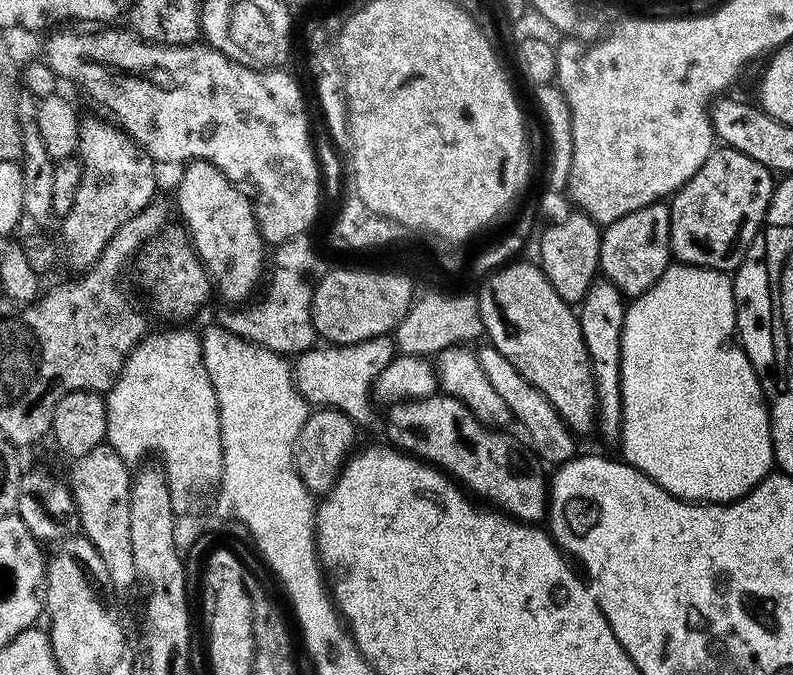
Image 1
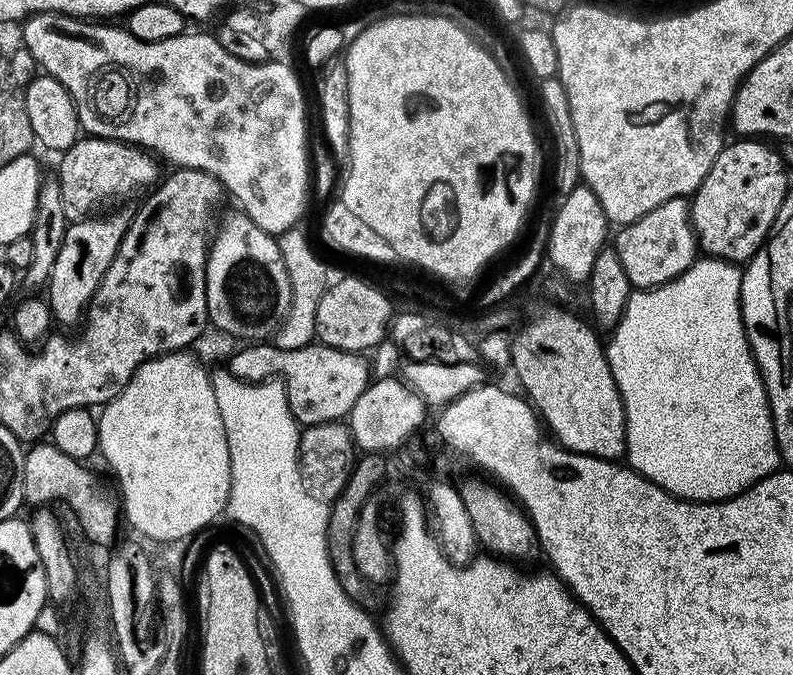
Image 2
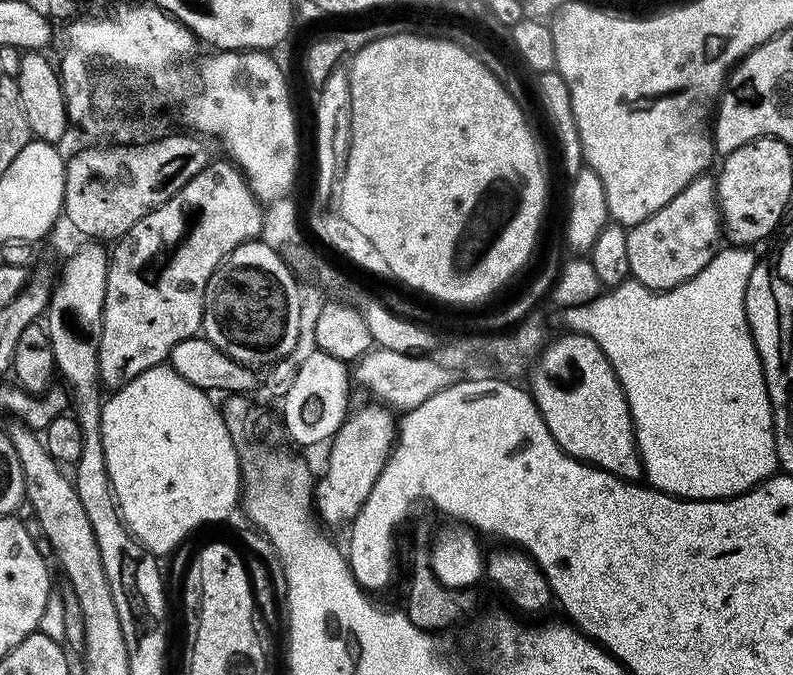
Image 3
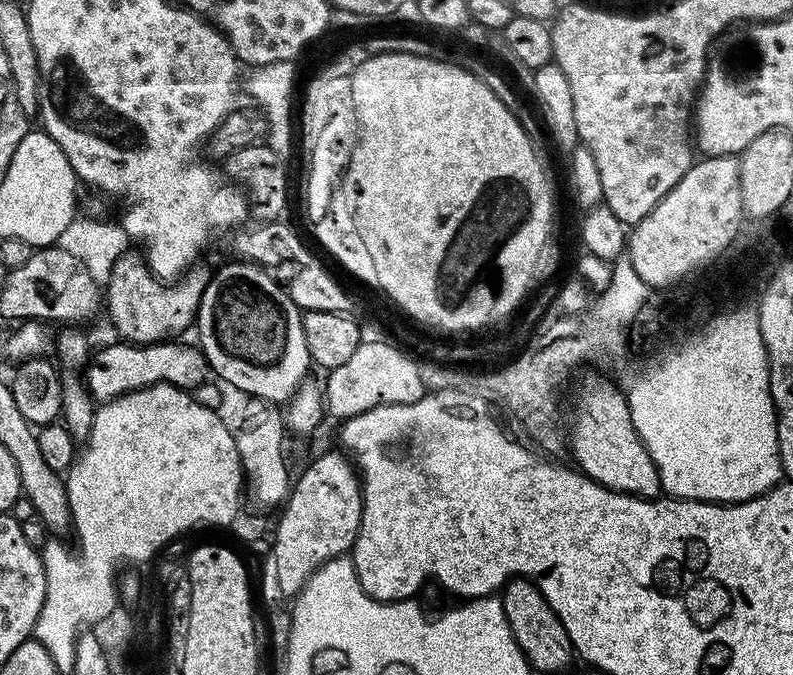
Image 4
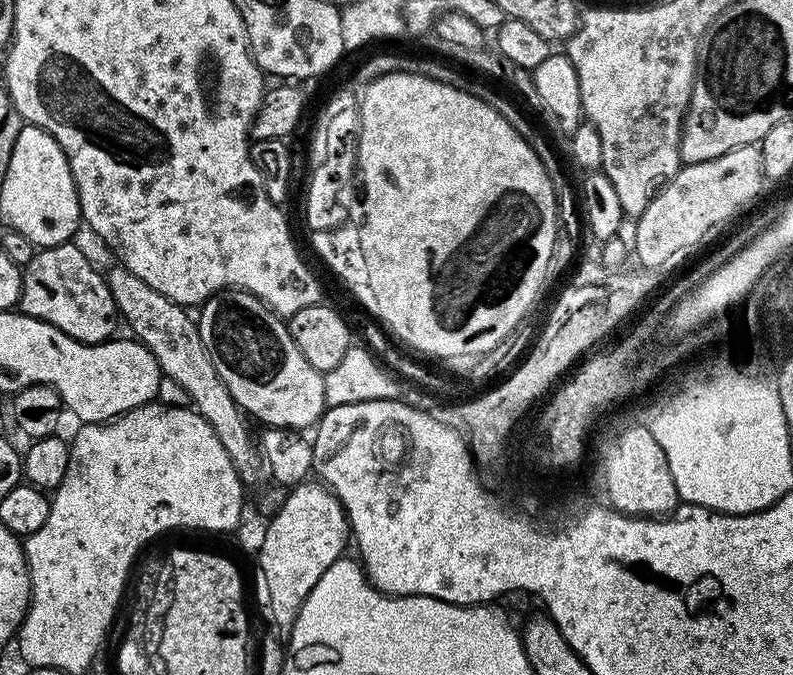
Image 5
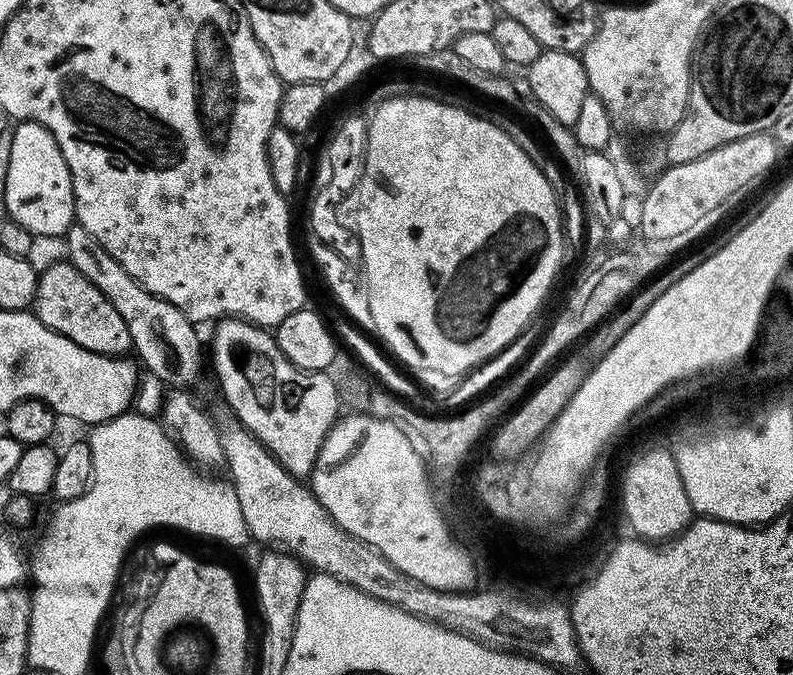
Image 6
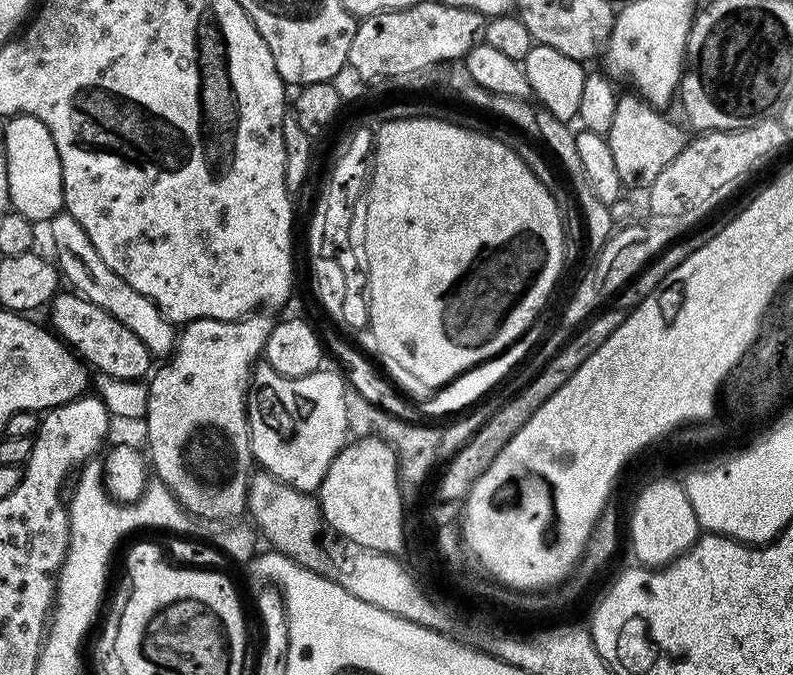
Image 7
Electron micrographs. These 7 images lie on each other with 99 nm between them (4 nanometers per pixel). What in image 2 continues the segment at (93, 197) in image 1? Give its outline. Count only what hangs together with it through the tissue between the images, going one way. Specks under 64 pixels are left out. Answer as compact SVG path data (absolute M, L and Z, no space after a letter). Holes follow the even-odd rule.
M131 211L104 215L93 214L86 220L69 223L66 238L62 238L62 250L58 250L58 258L54 258L54 270L48 275L46 285L46 299L57 325L79 325L83 321L88 304L98 290L106 270L110 270L110 262L114 262L114 254L133 217Z

